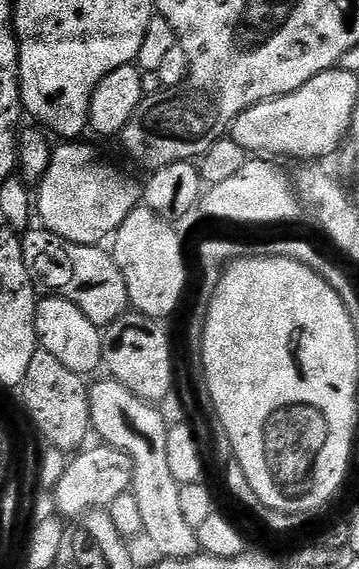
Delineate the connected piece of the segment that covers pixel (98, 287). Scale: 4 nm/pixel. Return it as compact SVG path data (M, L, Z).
M30 230L22 236L24 266L34 280L35 288L51 296L63 296L68 302L80 306L88 318L99 326L116 322L130 308L128 286L124 274L116 266L113 255L105 247L77 244L60 238L54 232Z

